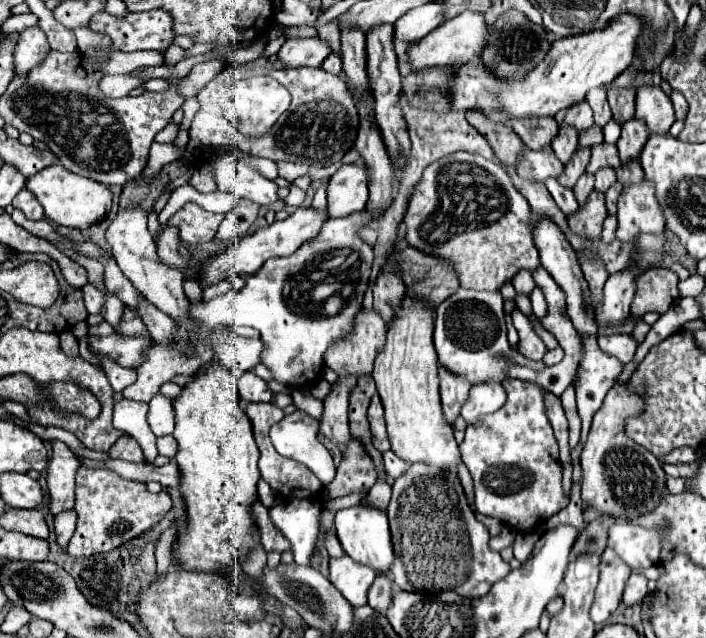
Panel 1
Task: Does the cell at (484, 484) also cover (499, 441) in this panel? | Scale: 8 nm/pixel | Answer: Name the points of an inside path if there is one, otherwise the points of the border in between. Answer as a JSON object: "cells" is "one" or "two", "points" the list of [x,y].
{"cells":"one","points":[[499,464]]}

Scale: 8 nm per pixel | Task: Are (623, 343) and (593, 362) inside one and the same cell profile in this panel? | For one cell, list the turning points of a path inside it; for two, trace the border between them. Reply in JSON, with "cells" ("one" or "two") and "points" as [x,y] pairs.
{"cells":"two","points":[[598,338],[597,344],[599,348],[603,352],[609,353],[609,356],[617,358],[624,365]]}

